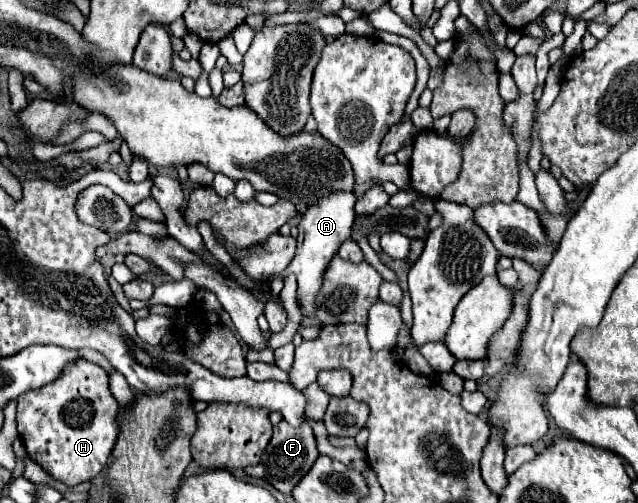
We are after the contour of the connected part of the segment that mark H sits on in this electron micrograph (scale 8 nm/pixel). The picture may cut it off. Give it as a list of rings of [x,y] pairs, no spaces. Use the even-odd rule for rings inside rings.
[[[86,359],[80,363],[72,363],[56,383],[48,383],[48,387],[40,387],[40,391],[28,391],[18,399],[18,435],[28,449],[28,455],[34,463],[38,463],[52,479],[76,487],[78,483],[94,479],[108,463],[114,443],[118,439],[118,401],[108,389],[108,373]]]

